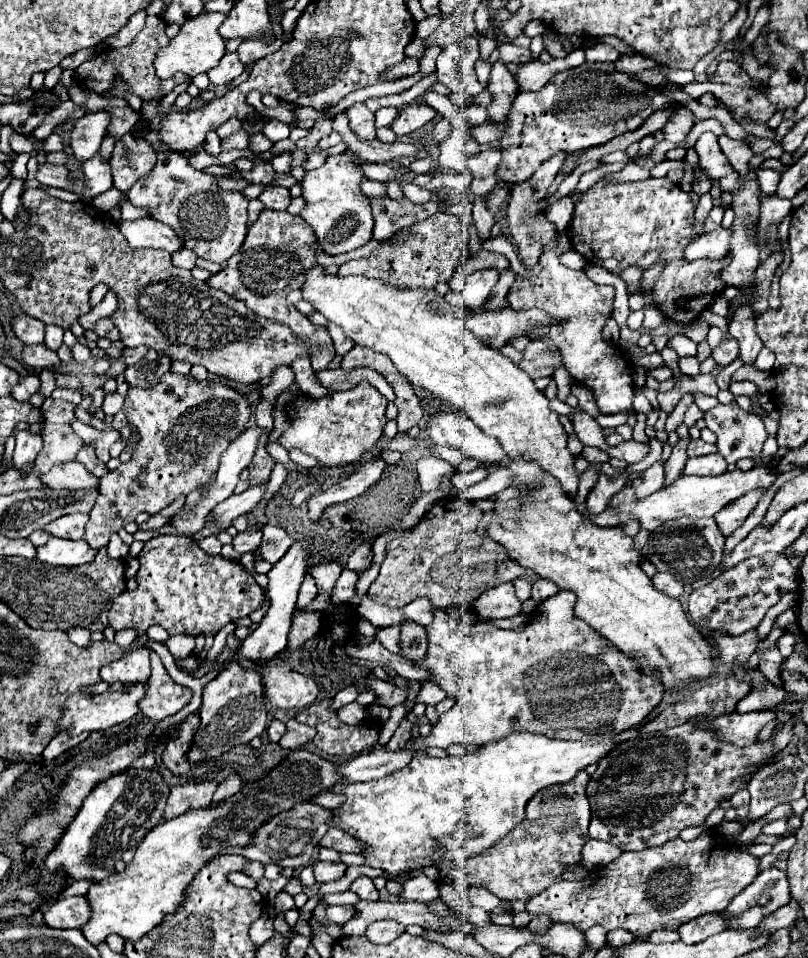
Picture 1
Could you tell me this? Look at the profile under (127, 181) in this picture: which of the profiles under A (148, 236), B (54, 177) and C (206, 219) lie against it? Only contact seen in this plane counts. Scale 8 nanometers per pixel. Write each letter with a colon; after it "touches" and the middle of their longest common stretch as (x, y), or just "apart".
A: apart
B: apart
C: touches (145, 173)

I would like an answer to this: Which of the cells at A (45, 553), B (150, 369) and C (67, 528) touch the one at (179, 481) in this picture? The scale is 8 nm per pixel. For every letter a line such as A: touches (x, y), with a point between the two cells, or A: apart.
A: touches (90, 545)
B: touches (149, 386)
C: touches (85, 525)

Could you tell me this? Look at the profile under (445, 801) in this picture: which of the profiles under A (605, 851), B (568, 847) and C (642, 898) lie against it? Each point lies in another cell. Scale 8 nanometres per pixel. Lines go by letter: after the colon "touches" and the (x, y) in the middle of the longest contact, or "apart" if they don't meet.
A: apart
B: touches (525, 813)
C: apart

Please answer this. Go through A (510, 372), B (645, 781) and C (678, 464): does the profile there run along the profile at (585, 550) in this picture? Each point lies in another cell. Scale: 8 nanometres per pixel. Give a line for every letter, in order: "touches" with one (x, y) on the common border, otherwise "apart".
A: touches (559, 482)
B: apart
C: apart

